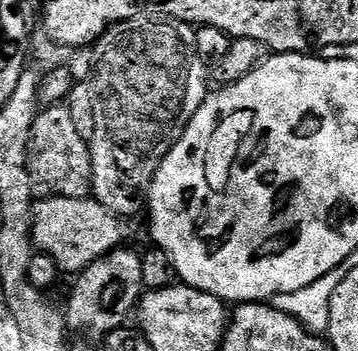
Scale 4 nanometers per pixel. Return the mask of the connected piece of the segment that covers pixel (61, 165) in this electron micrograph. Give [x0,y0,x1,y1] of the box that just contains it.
[28,106,92,198]

